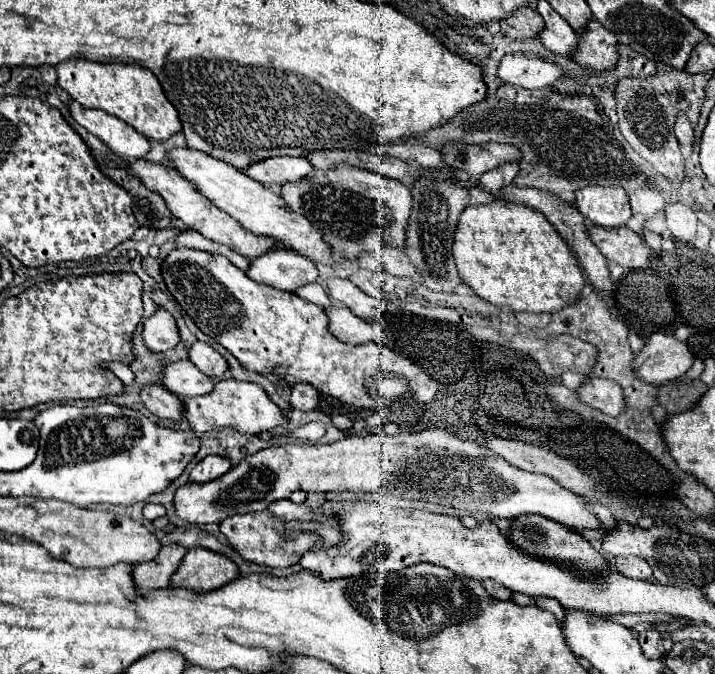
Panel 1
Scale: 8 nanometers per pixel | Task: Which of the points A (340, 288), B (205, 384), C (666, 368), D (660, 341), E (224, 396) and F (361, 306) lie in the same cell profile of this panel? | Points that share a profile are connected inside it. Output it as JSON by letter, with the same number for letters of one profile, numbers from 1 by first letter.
{"A":1,"B":2,"C":3,"D":3,"E":4,"F":1}

